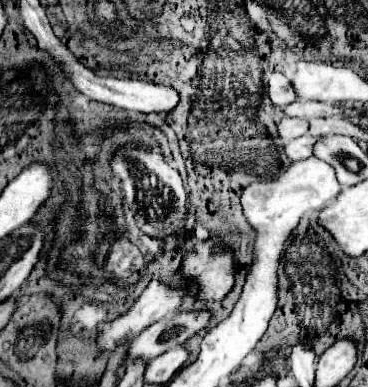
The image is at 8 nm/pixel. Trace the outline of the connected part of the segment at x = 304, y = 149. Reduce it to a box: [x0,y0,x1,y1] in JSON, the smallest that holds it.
[286,135,320,161]

